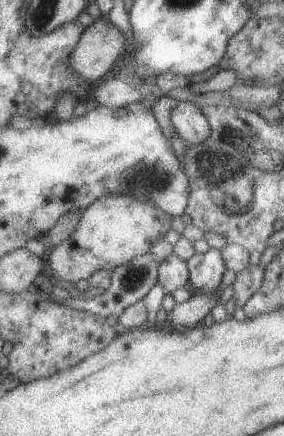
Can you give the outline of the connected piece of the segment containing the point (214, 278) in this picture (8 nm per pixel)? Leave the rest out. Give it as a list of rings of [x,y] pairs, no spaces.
[[[210,248],[205,253],[193,253],[184,263],[188,270],[188,288],[192,292],[220,294],[223,264],[219,248]]]

